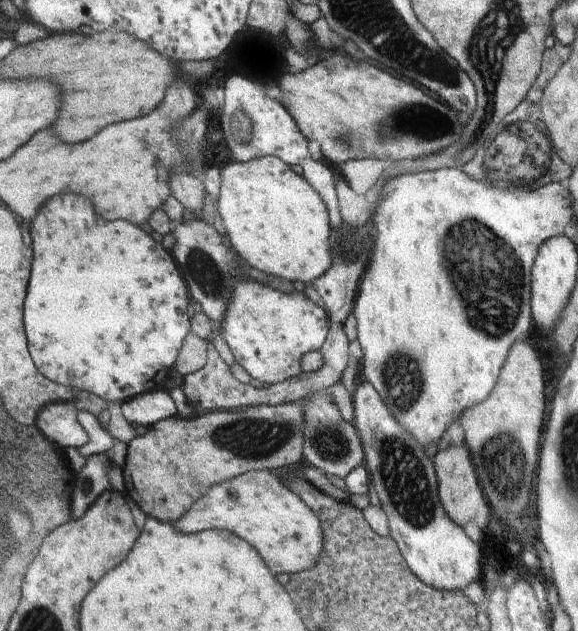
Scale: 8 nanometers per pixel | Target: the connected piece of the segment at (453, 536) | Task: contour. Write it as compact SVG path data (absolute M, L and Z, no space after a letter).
M368 380L353 394L355 427L363 440L365 466L389 518L391 537L399 543L411 571L439 591L460 591L480 574L480 550L465 532L448 518L439 501L438 479L424 447L391 413L376 387Z

